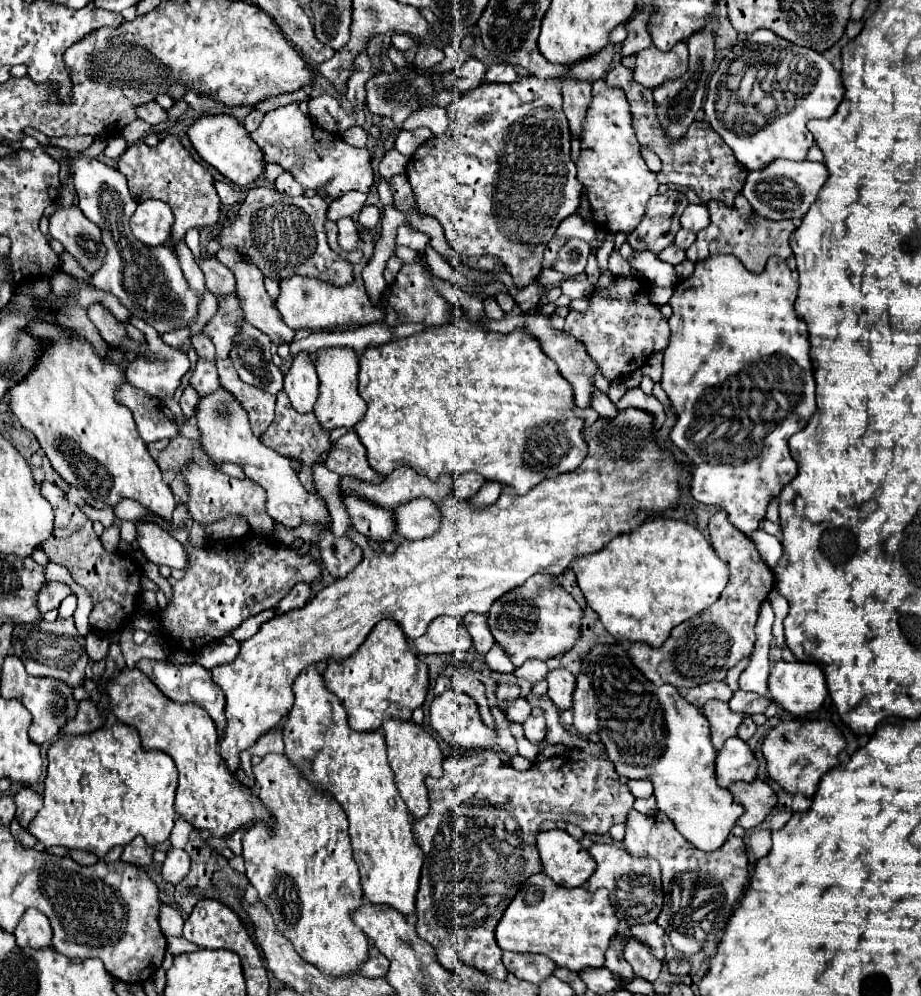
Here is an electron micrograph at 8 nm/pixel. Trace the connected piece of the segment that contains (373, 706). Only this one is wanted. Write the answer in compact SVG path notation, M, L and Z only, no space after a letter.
M381 621L361 647L343 661L329 661L323 673L325 687L339 697L347 711L347 721L353 731L377 731L385 719L411 719L411 713L423 705L429 675L427 665L421 663L409 649L409 641L395 621Z

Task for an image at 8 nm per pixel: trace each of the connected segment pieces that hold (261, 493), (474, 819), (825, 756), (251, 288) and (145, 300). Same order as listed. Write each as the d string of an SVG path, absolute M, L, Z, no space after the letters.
M195 461L183 465L179 469L183 475L185 475L185 483L187 483L187 489L193 489L191 495L205 495L209 497L209 523L213 521L221 521L225 519L227 515L235 513L235 515L243 515L251 529L255 533L263 533L263 535L269 535L273 531L273 519L267 515L267 509L265 509L265 489L257 483L253 483L251 479L233 479L233 477L227 477L223 473L219 473L217 467L213 467L211 463L207 465L199 465Z
M565 749L561 753L557 753L555 757L545 761L545 767L533 767L531 773L525 771L517 771L513 769L509 763L505 763L503 759L491 750L484 750L474 753L472 755L463 755L463 757L449 757L443 761L443 769L445 769L445 777L441 779L427 779L427 791L429 791L429 813L423 819L417 819L413 823L413 835L417 839L417 845L423 851L423 869L421 869L421 887L417 893L417 933L421 939L429 941L433 947L437 947L437 953L447 953L447 947L453 947L459 961L465 965L471 965L495 979L505 979L507 977L507 969L501 963L501 949L497 947L495 941L495 925L499 923L503 911L509 907L511 899L517 895L519 887L523 885L523 881L527 881L531 875L541 871L541 861L539 861L539 853L537 853L537 845L535 845L535 835L539 831L539 825L547 819L551 821L565 821L565 823L573 823L579 825L585 833L607 833L615 823L623 823L627 813L633 809L635 797L629 791L627 785L623 785L619 781L617 771L613 769L613 763L609 759L601 759L601 757L593 757L587 755L585 751L579 749Z
M797 717L783 721L771 729L763 741L763 755L767 761L767 771L773 781L777 781L787 793L803 793L813 797L821 777L839 763L839 753L845 749L845 739L841 731L829 721L813 717Z
M219 249L217 251L217 259L227 265L229 269L233 269L233 275L237 279L237 293L239 293L239 301L241 301L241 309L243 309L243 315L245 319L257 327L259 331L263 331L265 335L269 335L271 343L275 345L281 345L281 343L293 343L293 337L295 337L295 329L289 329L283 321L281 321L281 315L277 313L277 309L273 307L273 301L269 299L265 287L263 287L263 275L261 271L249 263L243 255L231 251L231 249Z
M69 157L69 167L75 171L75 187L79 195L79 209L89 221L101 229L101 239L105 241L105 261L101 269L91 277L91 283L111 293L119 303L129 309L135 317L143 319L157 329L159 335L189 327L197 319L199 295L189 287L183 271L179 267L177 253L165 245L149 249L133 237L129 229L129 219L137 209L135 199L129 193L125 177L121 173L97 159L89 157Z

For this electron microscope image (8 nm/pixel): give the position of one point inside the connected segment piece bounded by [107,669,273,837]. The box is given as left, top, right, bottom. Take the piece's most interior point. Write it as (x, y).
(208, 797)

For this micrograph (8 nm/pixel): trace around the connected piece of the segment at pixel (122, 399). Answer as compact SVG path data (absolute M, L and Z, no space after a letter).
M125 383L117 389L117 403L133 413L137 433L145 443L177 437L175 415L163 401L157 401L157 397L149 397L147 393L141 393L141 389L133 389L133 385Z

